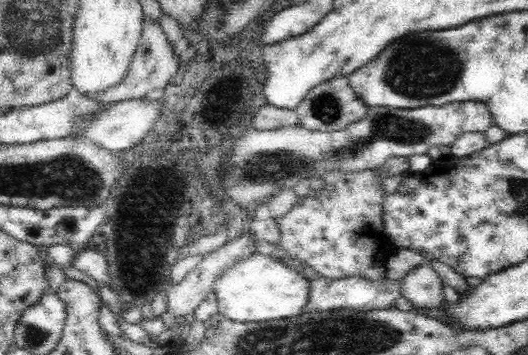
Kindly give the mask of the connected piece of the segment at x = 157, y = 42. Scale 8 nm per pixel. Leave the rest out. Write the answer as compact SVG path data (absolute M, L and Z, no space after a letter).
M144 20L141 40L133 53L125 78L123 78L119 84L115 84L111 88L88 92L84 95L91 102L103 102L105 104L145 99L146 95L149 94L151 90L157 90L157 88L166 89L178 69L179 58L173 50L173 47L171 47L167 35L163 32L159 23L153 20Z

